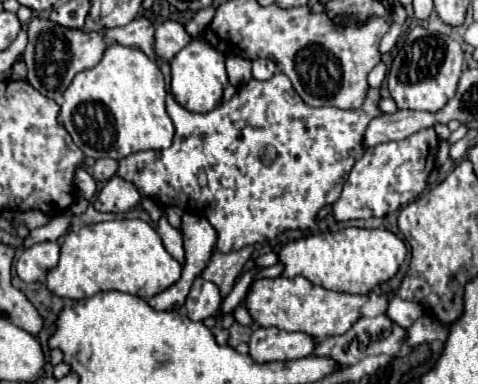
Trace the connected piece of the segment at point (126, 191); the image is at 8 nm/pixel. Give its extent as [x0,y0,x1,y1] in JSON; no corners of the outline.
[93,176,141,214]

